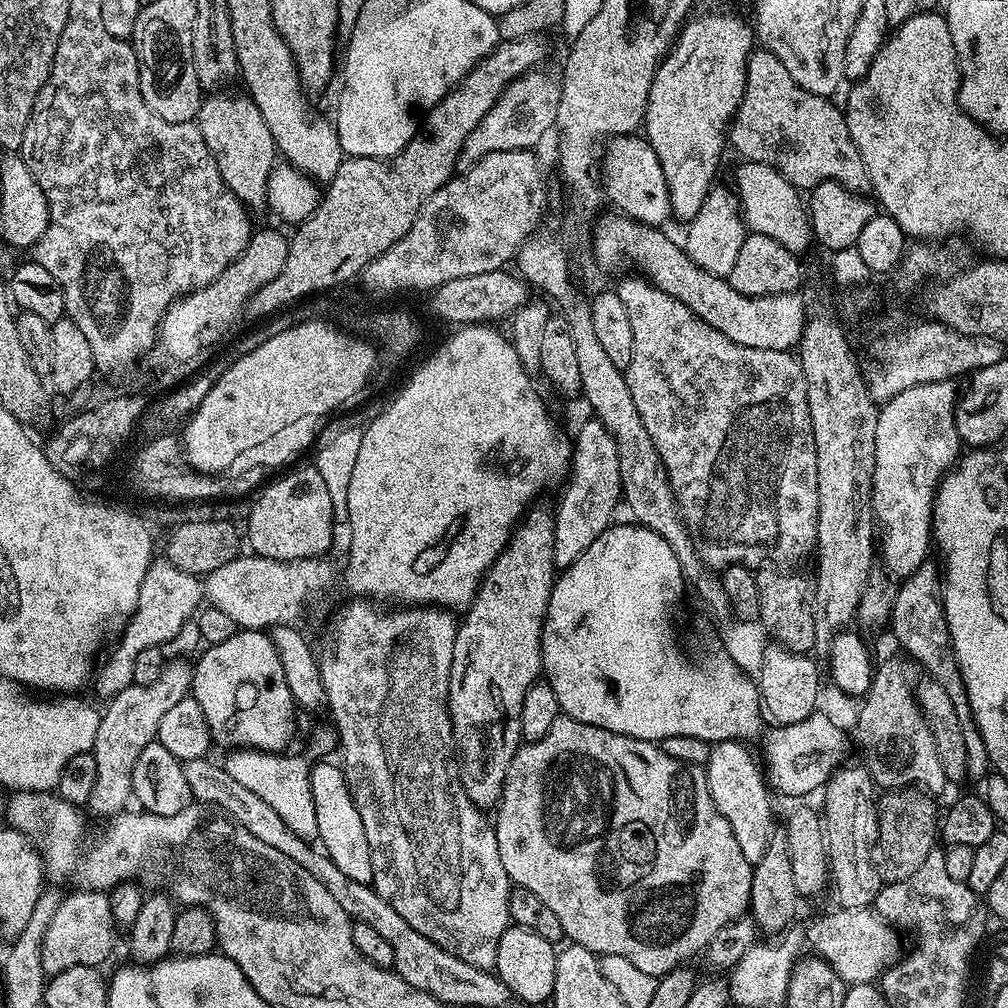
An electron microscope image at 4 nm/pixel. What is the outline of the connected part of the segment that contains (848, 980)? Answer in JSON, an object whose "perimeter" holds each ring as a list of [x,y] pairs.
{"perimeter":[[[871,907],[840,908],[829,916],[820,916],[808,932],[811,951],[832,966],[845,984],[870,984],[880,973],[901,959],[902,947],[897,929],[876,915]]]}

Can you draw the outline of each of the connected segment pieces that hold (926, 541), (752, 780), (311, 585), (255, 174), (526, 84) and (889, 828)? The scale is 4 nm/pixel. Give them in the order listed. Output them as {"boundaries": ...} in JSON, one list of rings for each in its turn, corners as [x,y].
{"boundaries":[[[[939,380],[938,382],[930,382],[929,384],[919,384],[918,386],[910,386],[910,390],[902,390],[902,394],[894,394],[894,398],[883,401],[879,405],[880,413],[878,414],[878,431],[874,434],[874,482],[872,483],[872,515],[874,517],[875,523],[878,525],[878,552],[879,555],[884,555],[884,564],[893,572],[897,578],[903,578],[914,574],[914,570],[918,570],[918,566],[924,564],[928,559],[928,548],[930,552],[930,545],[933,543],[932,538],[932,507],[936,505],[936,489],[940,486],[940,481],[944,479],[946,473],[951,472],[953,468],[956,467],[961,455],[962,455],[962,445],[960,442],[960,435],[956,429],[956,401],[958,399],[958,388],[955,388],[955,383],[952,380]]],[[[739,740],[715,741],[710,750],[706,771],[710,798],[714,798],[714,806],[718,806],[726,822],[730,822],[730,830],[734,830],[734,838],[738,838],[742,858],[746,858],[746,862],[754,866],[762,862],[762,854],[766,854],[766,846],[770,846],[770,838],[774,831],[771,796],[773,793],[761,765],[758,760],[756,765],[756,760],[748,748],[751,747]]],[[[241,554],[235,560],[226,562],[226,566],[218,566],[218,570],[207,573],[202,580],[202,596],[211,607],[230,614],[240,630],[270,630],[275,624],[295,625],[296,620],[304,616],[304,607],[315,596],[320,596],[328,587],[338,580],[338,568],[328,558],[315,556],[301,560],[271,560],[255,554]]],[[[224,90],[217,92],[220,92],[217,96],[205,95],[201,99],[200,112],[194,122],[200,127],[210,154],[214,154],[214,162],[218,162],[218,174],[222,174],[222,182],[226,182],[226,186],[244,203],[245,208],[263,209],[268,202],[266,182],[278,163],[270,126],[266,126],[262,110],[258,110],[251,96],[227,96]]],[[[533,70],[525,76],[519,76],[504,88],[504,93],[494,102],[487,114],[470,130],[464,139],[460,156],[456,159],[457,169],[473,168],[486,154],[494,154],[502,150],[532,150],[536,143],[549,131],[556,127],[558,118],[558,102],[560,101],[561,77],[552,72]]],[[[884,794],[878,800],[878,867],[883,879],[888,882],[910,878],[910,874],[914,874],[914,870],[926,862],[930,850],[938,844],[938,816],[936,820],[936,804],[932,801],[935,799],[928,798],[925,804],[920,804],[918,797],[908,795],[912,794]]]]}

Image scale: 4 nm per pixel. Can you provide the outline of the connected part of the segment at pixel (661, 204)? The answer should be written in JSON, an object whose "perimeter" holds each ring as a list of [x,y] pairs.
{"perimeter":[[[643,135],[612,137],[604,149],[604,159],[600,161],[600,175],[603,195],[612,199],[617,213],[629,216],[640,224],[667,225],[672,207],[666,174],[662,174],[662,162],[658,162],[658,154],[654,154]]]}

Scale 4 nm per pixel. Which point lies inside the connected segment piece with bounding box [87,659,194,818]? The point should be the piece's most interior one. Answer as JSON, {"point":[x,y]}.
{"point":[128,725]}

